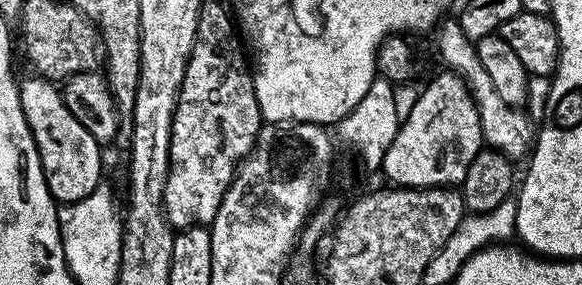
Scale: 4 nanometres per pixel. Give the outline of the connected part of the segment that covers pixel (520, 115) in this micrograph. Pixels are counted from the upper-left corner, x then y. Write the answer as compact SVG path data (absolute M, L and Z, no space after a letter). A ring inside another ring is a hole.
M444 17L438 23L434 34L435 46L439 49L444 64L447 65L444 67L452 74L461 75L467 87L471 89L471 95L477 104L477 112L481 120L484 143L490 149L501 152L506 158L518 160L524 157L523 159L526 159L532 153L533 143L537 137L536 127L528 117L526 109L510 106L505 104L505 100L501 100L497 88L493 88L493 80L489 80L489 72L485 72L477 56L476 43L466 38L465 32L462 31L459 22L454 17Z

